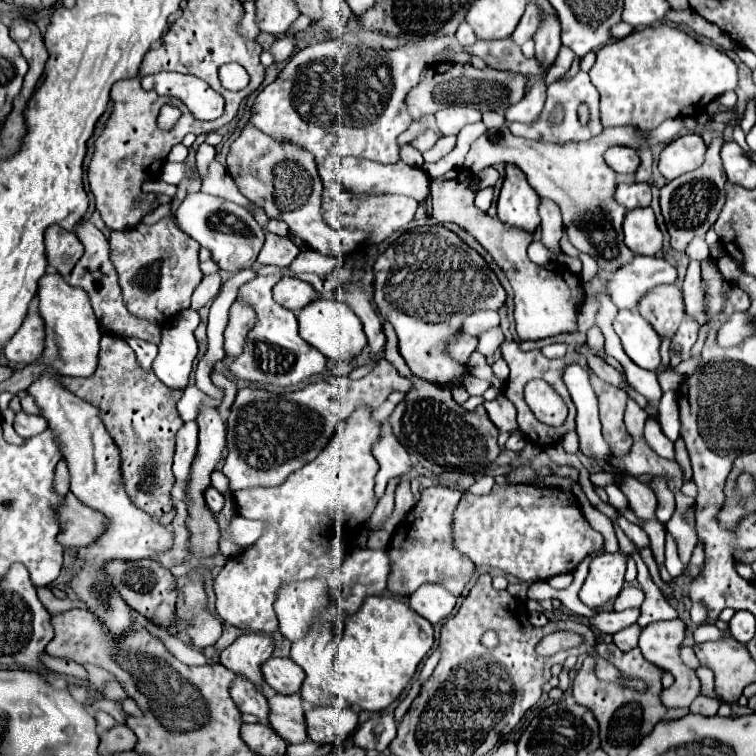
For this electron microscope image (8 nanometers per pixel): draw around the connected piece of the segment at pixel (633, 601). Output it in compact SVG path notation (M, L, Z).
M624 587L614 601L614 611L624 611L630 607L640 607L644 601L644 593L640 587Z

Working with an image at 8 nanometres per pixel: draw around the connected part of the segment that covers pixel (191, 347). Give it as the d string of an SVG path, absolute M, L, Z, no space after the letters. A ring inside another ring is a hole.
M186 309L162 329L158 355L154 359L154 373L172 389L184 389L188 385L192 361L198 353L194 337L194 329L198 327L198 323L200 315L194 309Z

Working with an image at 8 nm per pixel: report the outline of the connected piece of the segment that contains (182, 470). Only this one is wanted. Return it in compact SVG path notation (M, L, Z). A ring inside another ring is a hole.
M196 421L184 423L176 435L176 455L174 455L174 475L176 475L176 483L180 483L180 485L184 485L188 481L190 465L196 455L196 445L198 445Z

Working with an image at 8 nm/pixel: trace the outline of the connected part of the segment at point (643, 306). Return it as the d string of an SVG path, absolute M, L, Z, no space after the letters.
M678 285L654 287L638 301L640 315L654 327L660 337L672 337L684 317L684 301Z

